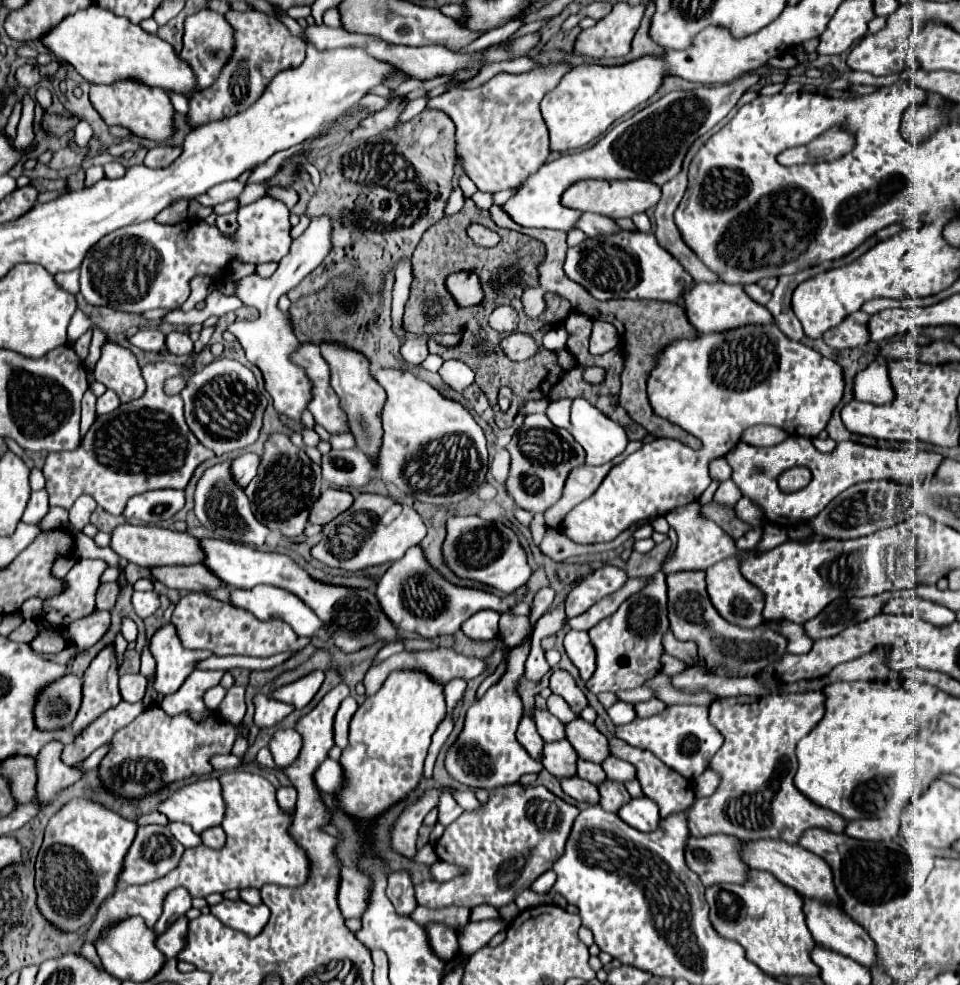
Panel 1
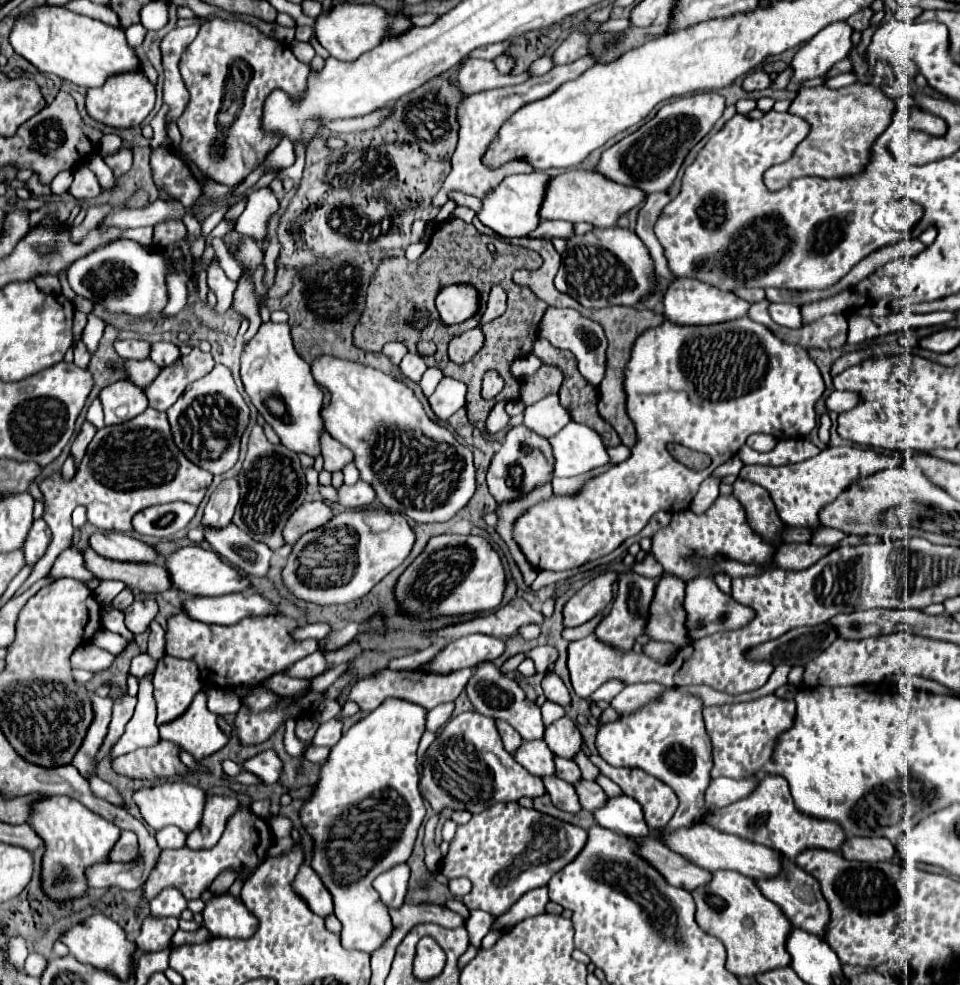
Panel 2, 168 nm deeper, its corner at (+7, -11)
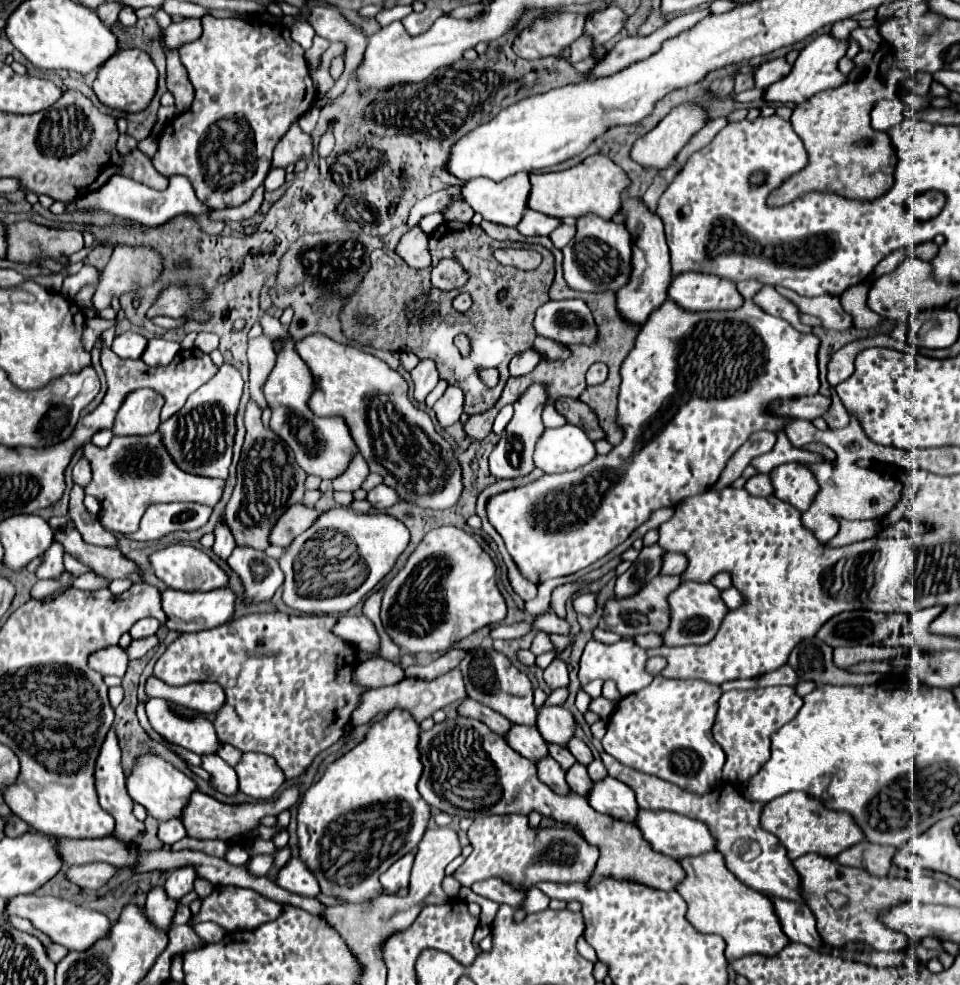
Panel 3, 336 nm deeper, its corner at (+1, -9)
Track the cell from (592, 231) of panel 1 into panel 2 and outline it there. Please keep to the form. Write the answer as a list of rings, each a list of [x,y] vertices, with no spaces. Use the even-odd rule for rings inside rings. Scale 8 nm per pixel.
[[[552,220],[552,222],[542,222],[538,224],[538,228],[534,232],[530,232],[530,238],[546,238],[546,240],[554,240],[554,238],[570,238],[574,236],[574,228],[570,222],[564,220]]]

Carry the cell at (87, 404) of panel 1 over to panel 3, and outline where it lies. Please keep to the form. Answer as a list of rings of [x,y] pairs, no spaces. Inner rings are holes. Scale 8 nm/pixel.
[[[74,484],[72,490],[70,490],[70,518],[78,526],[78,532],[82,534],[84,542],[94,544],[94,546],[116,548],[118,546],[116,536],[112,532],[108,532],[106,528],[100,526],[98,518],[84,508],[82,498],[84,498],[84,488],[80,488],[78,484]]]

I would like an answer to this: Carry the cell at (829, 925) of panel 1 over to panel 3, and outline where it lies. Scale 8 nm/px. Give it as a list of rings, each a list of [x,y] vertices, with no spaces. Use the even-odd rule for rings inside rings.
[[[600,752],[600,758],[608,770],[608,774],[616,780],[622,780],[624,784],[628,784],[638,798],[638,804],[644,810],[670,810],[688,818],[696,818],[700,822],[704,822],[706,826],[710,826],[710,832],[714,834],[714,838],[718,840],[718,852],[722,852],[722,856],[726,858],[726,866],[750,888],[758,890],[764,896],[770,898],[782,898],[782,900],[792,900],[792,902],[802,902],[804,904],[804,894],[800,892],[800,876],[792,864],[792,860],[788,858],[784,846],[780,844],[778,838],[772,838],[772,834],[764,832],[760,828],[760,810],[764,804],[760,802],[748,802],[732,784],[722,784],[716,788],[716,792],[712,794],[692,794],[682,790],[680,786],[660,780],[656,776],[650,774],[642,774],[638,770],[632,770],[624,764],[620,764],[618,760],[614,760],[610,754]],[[748,844],[756,844],[758,846],[758,854],[754,858],[750,858],[748,852]]]

